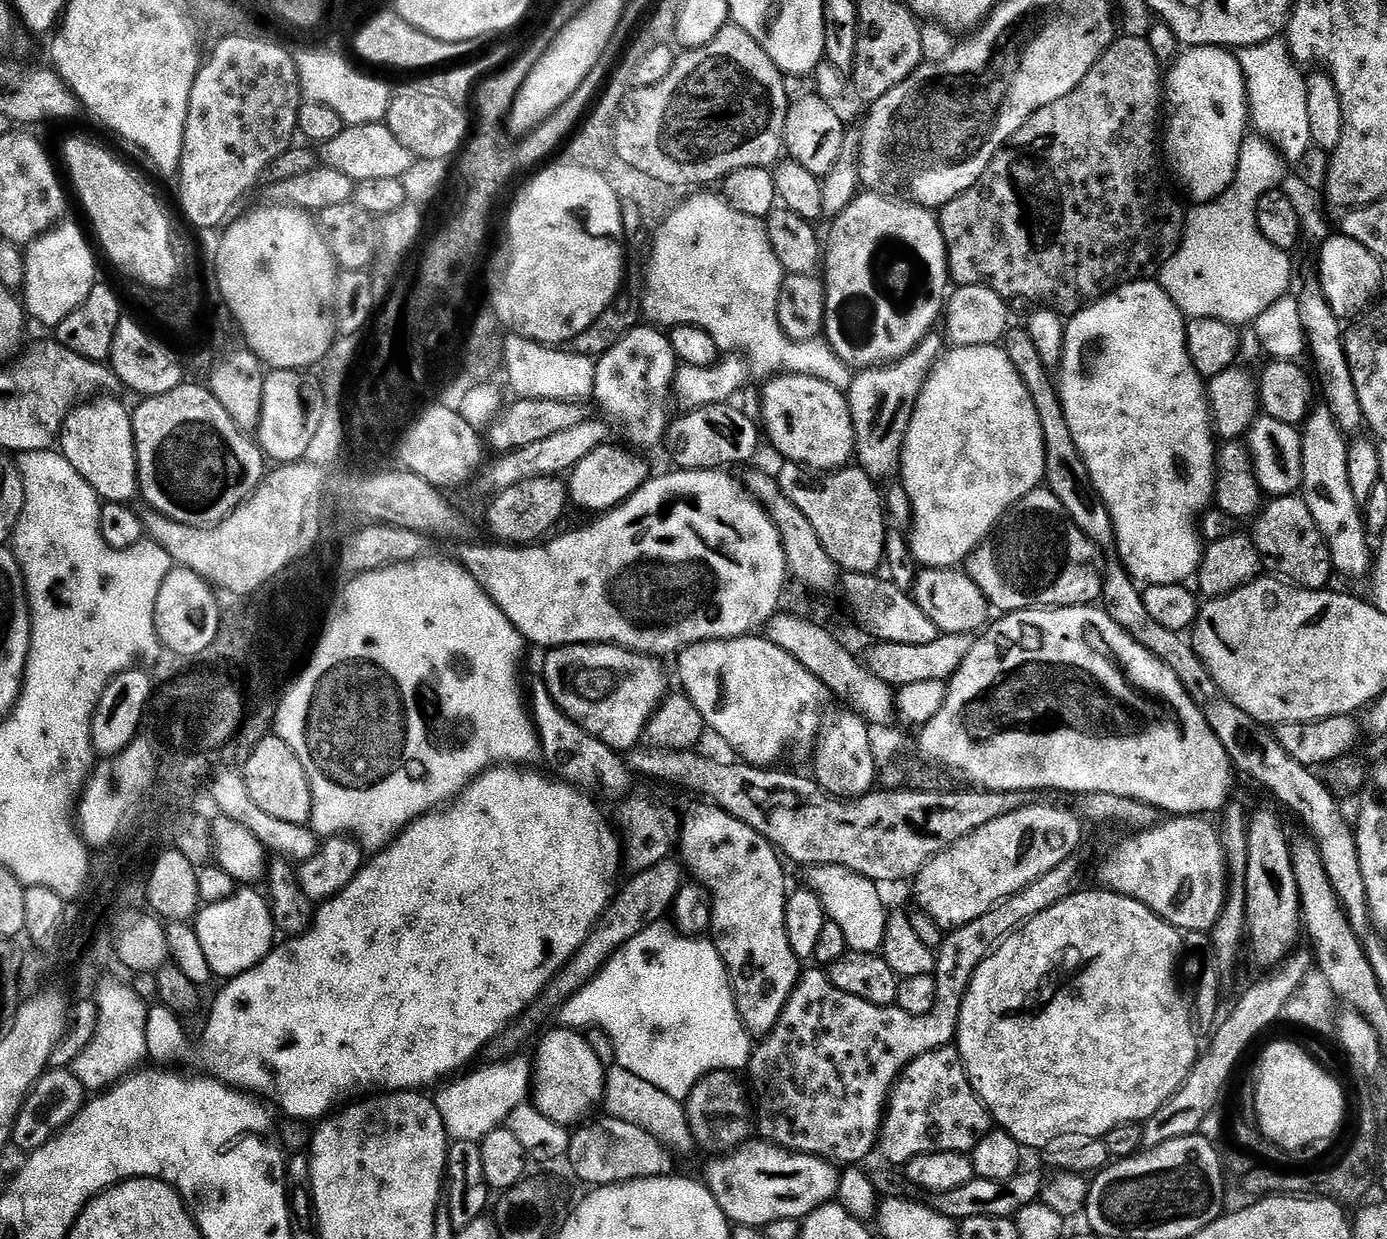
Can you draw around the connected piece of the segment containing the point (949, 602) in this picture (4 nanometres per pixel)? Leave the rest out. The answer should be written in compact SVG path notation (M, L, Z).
M921 567L912 580L910 589L912 602L918 606L918 610L922 610L922 614L926 614L926 618L930 618L930 622L934 622L937 633L972 636L979 633L989 623L990 605L988 599L982 594L982 590L978 590L971 575L967 571L960 571L964 570L959 567Z

